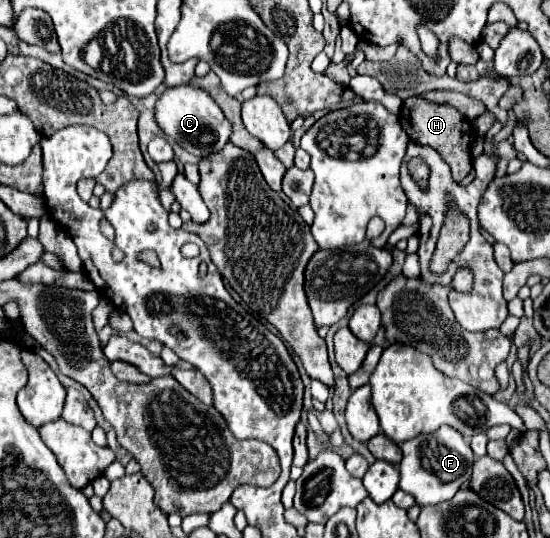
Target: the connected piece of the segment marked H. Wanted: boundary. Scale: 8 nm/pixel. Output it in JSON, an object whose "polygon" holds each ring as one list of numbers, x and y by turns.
{"polygon":[[411,96,403,102,399,120,411,140,415,140,417,144,423,144,423,146,431,146,443,156,443,160,449,164,453,180,457,184,471,172,473,166,471,166,469,146,475,140,475,130,473,130,471,122,457,108,447,106,447,104,431,104,417,96]]}

